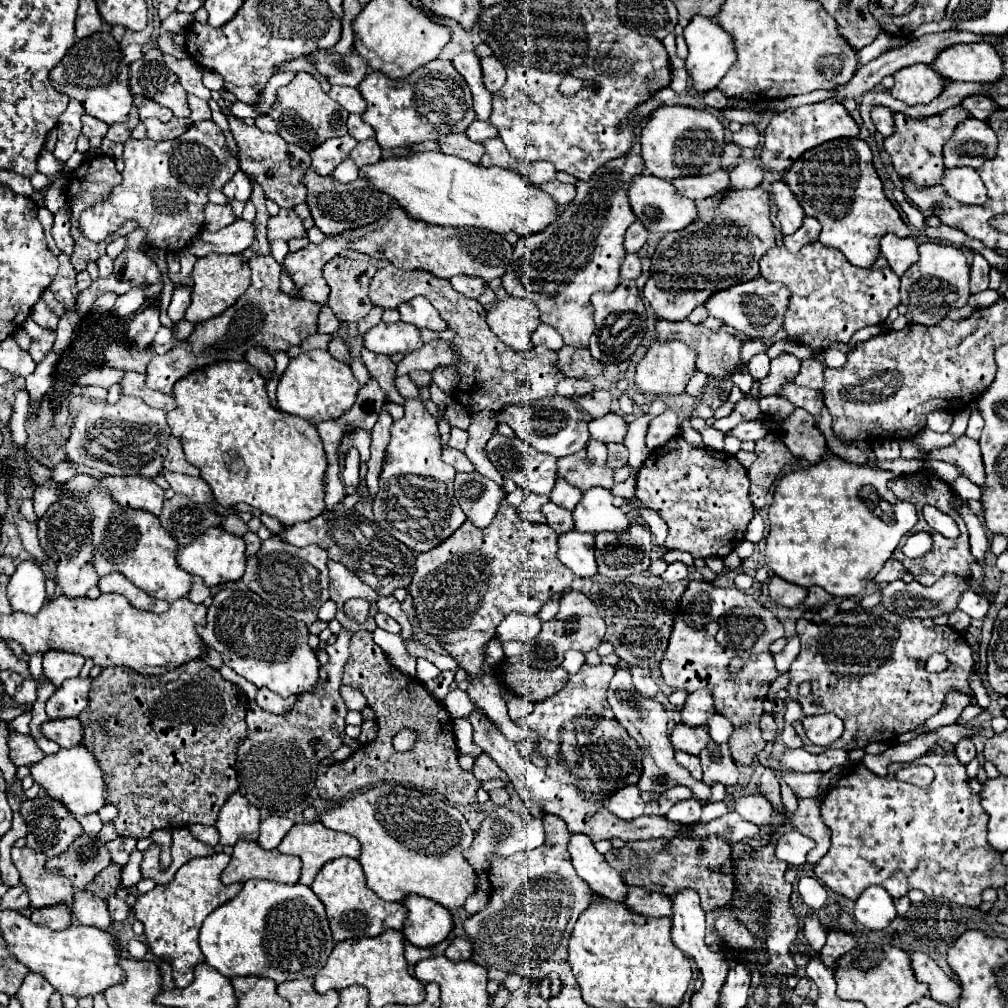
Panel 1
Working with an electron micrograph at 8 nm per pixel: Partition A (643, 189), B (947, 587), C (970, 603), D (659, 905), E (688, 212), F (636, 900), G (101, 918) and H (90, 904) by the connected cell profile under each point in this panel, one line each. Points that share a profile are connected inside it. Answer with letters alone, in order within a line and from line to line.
A E
B
C
D F
G H

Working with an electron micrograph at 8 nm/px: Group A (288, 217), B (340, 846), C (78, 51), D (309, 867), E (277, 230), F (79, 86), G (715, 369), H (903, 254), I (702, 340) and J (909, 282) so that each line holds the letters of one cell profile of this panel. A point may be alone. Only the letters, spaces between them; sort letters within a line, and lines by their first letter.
A E
B D
C F
G I
H
J

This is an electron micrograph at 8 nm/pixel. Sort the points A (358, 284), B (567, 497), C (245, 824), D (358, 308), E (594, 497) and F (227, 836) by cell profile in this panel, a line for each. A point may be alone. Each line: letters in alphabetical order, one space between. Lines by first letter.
A D
B
C F
E

